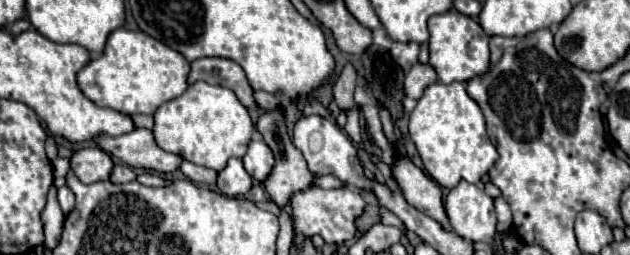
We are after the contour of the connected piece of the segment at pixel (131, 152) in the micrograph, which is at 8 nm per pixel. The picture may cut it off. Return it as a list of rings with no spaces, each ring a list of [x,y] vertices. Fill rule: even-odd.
[[[134,128],[132,132],[122,136],[100,134],[96,138],[96,144],[104,152],[112,154],[114,158],[120,158],[124,164],[132,168],[146,168],[146,170],[166,174],[166,172],[178,170],[182,164],[182,158],[178,158],[176,154],[164,152],[154,142],[152,130],[146,130],[146,128]]]

